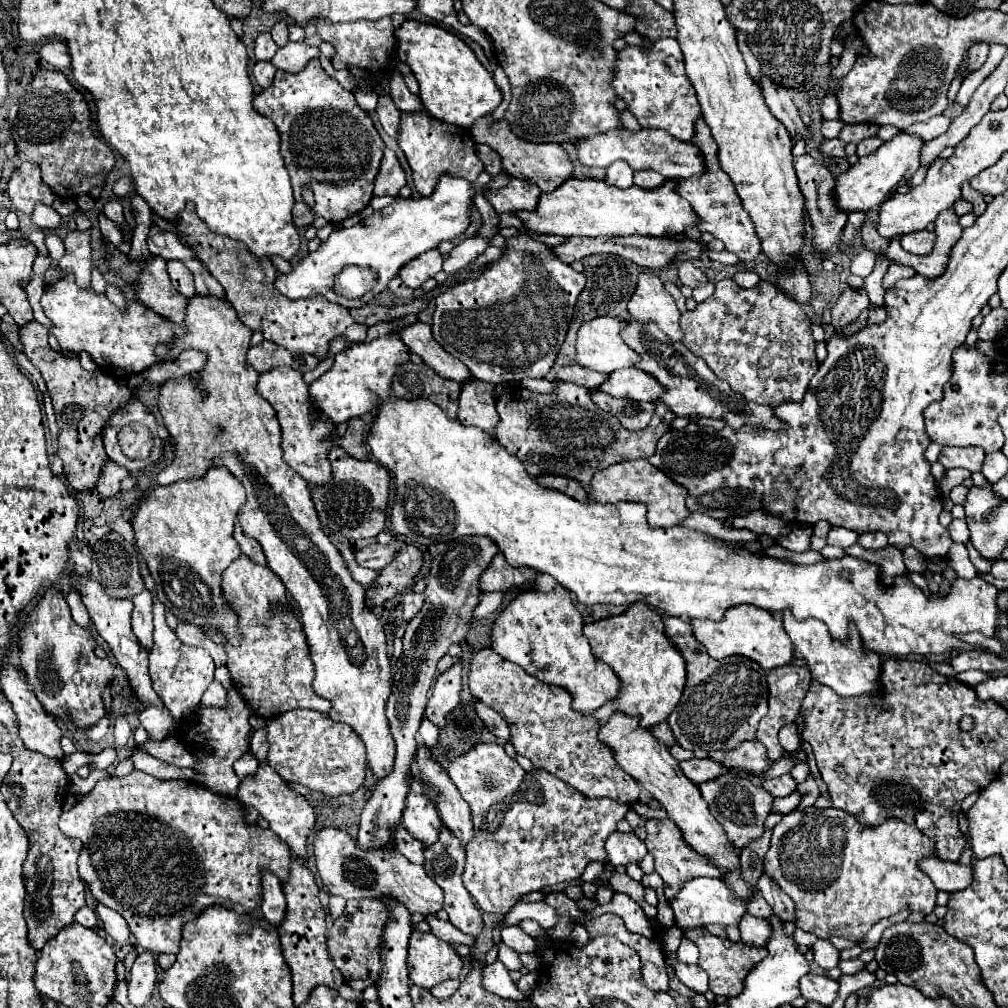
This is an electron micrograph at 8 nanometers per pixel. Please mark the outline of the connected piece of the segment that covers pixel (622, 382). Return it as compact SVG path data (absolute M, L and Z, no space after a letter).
M629 367L609 373L607 381L599 385L599 391L619 399L625 397L633 401L655 401L657 393L661 393L661 385L657 385L657 381L649 377L649 373Z

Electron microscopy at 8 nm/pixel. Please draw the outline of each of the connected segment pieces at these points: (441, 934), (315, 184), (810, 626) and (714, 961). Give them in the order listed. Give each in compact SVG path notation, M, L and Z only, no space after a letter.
M427 915L425 921L429 923L431 933L433 933L435 937L439 937L441 941L447 941L447 943L463 943L463 945L475 945L473 937L461 933L461 931L459 931L457 927L453 927L449 921L441 921L441 919L437 919L435 915Z
M311 59L305 65L305 69L299 73L277 71L273 85L255 97L253 107L257 109L257 113L271 119L281 133L283 159L285 159L287 171L291 175L293 193L295 193L295 205L293 205L293 225L295 227L301 229L301 227L311 225L311 221L313 221L311 209L301 199L303 185L311 185L311 189L315 193L313 213L321 215L329 223L341 223L347 217L351 217L367 207L367 203L373 197L373 177L377 175L385 143L379 137L377 129L373 127L371 117L357 105L353 93L345 91L337 81L333 81L319 65L319 59Z
M789 609L781 613L783 625L787 635L791 637L795 649L807 659L807 667L813 675L813 679L821 681L823 685L829 685L833 691L837 691L841 697L857 697L861 693L879 693L879 673L881 673L881 657L877 653L865 653L861 635L855 625L847 631L847 641L837 641L831 637L831 633L825 629L825 623L819 619L807 619L797 621Z
M693 927L693 929L681 929L683 937L687 937L689 941L693 941L699 947L699 961L697 965L709 975L709 989L715 995L723 995L723 997L735 997L741 993L743 989L743 981L747 977L747 973L753 969L753 965L757 965L759 961L763 961L767 957L765 947L749 947L741 941L733 943L729 939L721 939L711 935L709 931L705 931L703 927Z

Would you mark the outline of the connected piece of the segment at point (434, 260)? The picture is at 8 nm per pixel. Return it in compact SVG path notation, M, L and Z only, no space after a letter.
M431 249L425 255L409 261L409 265L405 265L405 269L399 271L399 277L405 281L405 285L409 285L411 289L421 287L423 281L435 277L435 273L441 271L441 253L439 249Z

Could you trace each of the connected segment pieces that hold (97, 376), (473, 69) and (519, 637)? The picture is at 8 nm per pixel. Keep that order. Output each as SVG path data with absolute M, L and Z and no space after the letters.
M31 321L29 325L21 327L19 335L23 343L23 353L41 371L53 399L55 417L63 425L63 429L59 431L57 455L63 461L65 477L75 491L93 489L97 483L97 475L101 473L101 465L107 459L107 453L101 441L101 429L111 417L113 409L117 409L117 405L125 405L125 401L129 401L133 393L127 387L119 385L113 377L101 371L85 371L79 365L79 359L65 357L57 353L55 349L51 349L51 345L47 343L49 331L41 323Z
M405 19L395 31L397 59L407 63L419 81L419 97L429 113L439 121L469 129L481 115L489 115L501 103L493 75L477 61L475 53L453 33L423 21Z
M557 585L549 593L535 591L535 589L519 593L495 617L493 627L491 627L491 649L497 655L505 657L507 661L521 665L529 675L539 677L541 681L549 685L561 685L563 689L569 689L569 693L573 693L573 709L585 715L593 715L593 709L599 709L605 701L617 695L617 675L607 665L601 665L601 661L593 657L591 645L587 637L583 635L583 615L575 607L575 603L571 601L571 593L563 585Z

